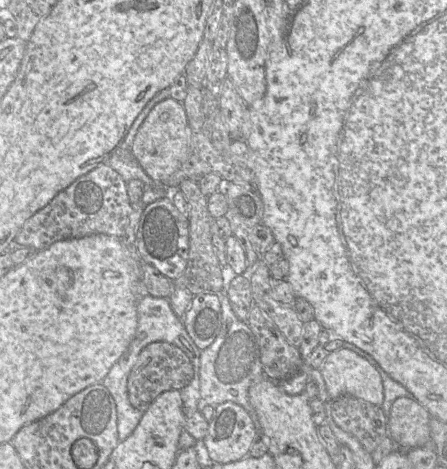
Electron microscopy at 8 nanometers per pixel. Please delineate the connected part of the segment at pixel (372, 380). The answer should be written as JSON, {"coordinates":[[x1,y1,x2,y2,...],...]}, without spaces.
{"coordinates":[[338,349,329,353,319,371,326,385,329,399,353,396,373,405,381,406,384,400,383,382,377,368,352,349]]}

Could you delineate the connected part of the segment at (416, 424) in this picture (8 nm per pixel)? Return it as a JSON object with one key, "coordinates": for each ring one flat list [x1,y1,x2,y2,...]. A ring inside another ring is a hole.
{"coordinates":[[397,398,387,419,387,434,396,449,411,450,430,442,431,415,414,398]]}

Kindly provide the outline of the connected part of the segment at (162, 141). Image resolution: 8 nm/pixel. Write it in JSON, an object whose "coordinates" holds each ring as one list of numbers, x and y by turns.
{"coordinates":[[168,98,149,112,133,140,131,152,152,180,164,181,185,162,190,150,191,131,183,104]]}

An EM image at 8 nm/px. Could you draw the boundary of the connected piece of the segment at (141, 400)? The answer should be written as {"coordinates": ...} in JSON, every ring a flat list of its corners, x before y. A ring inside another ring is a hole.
{"coordinates":[[153,342,140,352,128,377,127,390,131,405,144,412,161,393,181,390,194,376,194,368,187,355,168,342]]}

